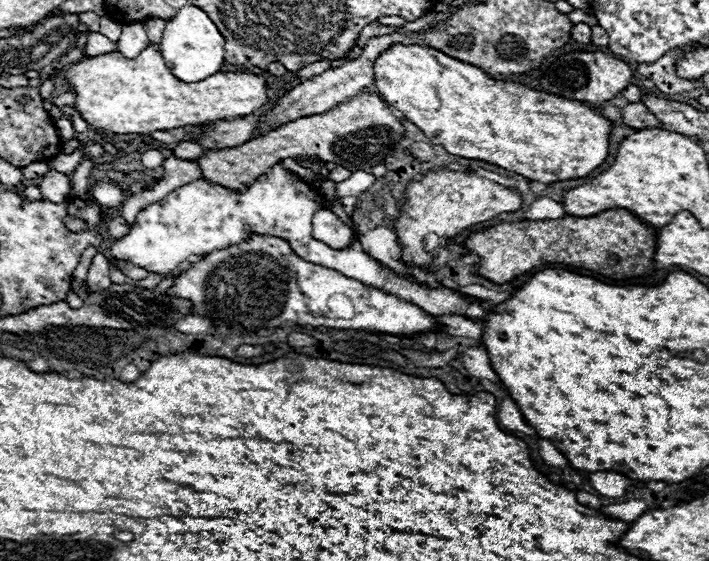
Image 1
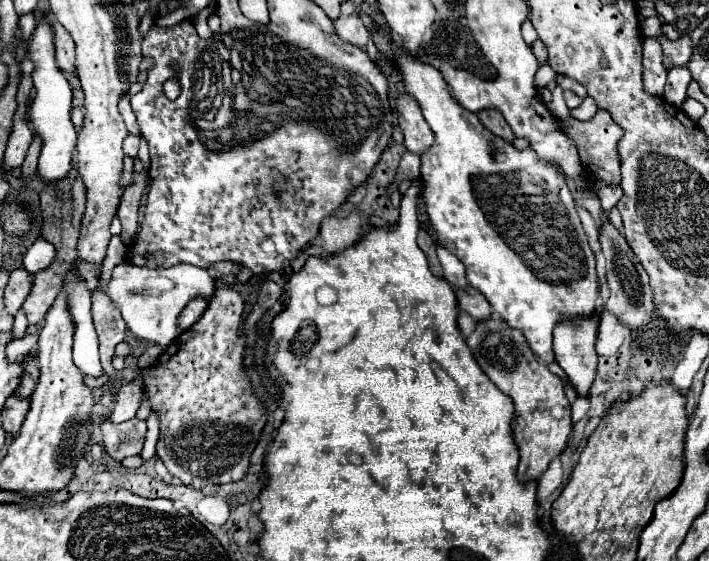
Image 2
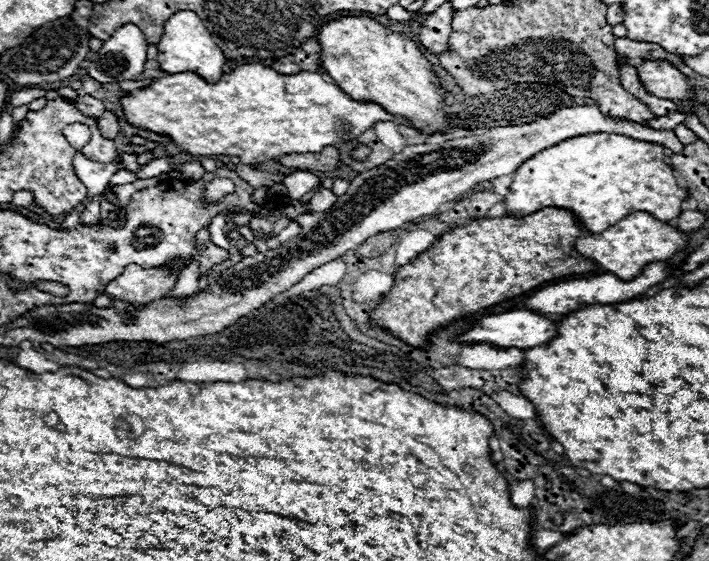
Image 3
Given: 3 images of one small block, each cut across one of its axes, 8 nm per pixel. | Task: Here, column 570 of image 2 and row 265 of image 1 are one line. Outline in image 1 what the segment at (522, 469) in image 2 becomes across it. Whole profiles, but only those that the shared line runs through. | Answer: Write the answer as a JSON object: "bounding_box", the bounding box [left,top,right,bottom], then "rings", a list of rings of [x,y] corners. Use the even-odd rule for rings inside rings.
{"bounding_box":[394,170,520,268],"rings":[[[436,170],[424,174],[422,182],[412,182],[406,188],[404,196],[406,204],[402,206],[400,218],[396,218],[394,228],[398,234],[398,244],[402,246],[402,258],[404,262],[412,262],[422,268],[432,266],[432,254],[424,250],[424,238],[434,232],[440,238],[452,238],[458,232],[470,228],[472,224],[486,222],[502,212],[512,212],[520,208],[520,196],[502,184],[478,178],[478,176],[466,176],[464,172],[454,170]]]}

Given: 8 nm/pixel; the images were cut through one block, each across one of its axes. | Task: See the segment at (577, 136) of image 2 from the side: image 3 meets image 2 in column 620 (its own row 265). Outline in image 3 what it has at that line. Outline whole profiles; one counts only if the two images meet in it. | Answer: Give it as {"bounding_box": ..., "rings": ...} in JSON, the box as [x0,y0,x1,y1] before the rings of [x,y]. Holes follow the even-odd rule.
{"bounding_box":[106,264,178,306],"rings":[[[136,264],[124,268],[124,272],[106,286],[106,294],[110,298],[118,298],[130,306],[142,306],[152,300],[166,296],[176,282],[178,274],[168,274],[162,268],[142,270]]]}

